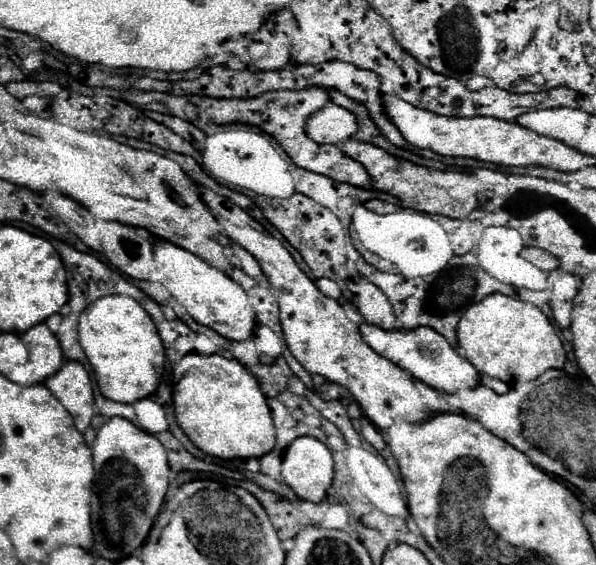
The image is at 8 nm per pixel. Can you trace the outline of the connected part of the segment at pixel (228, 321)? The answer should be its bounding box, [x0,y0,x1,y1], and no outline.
[155,242,257,342]

